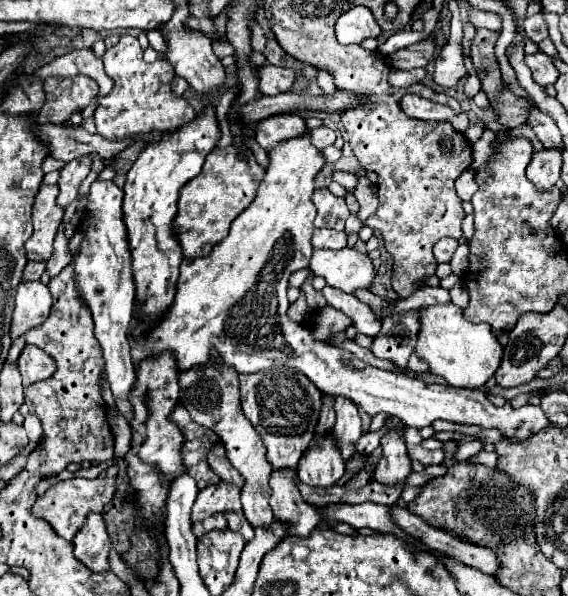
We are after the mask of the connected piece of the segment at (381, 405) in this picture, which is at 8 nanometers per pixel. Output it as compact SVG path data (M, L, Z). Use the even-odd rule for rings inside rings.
M308 135L278 143L278 147L268 155L270 165L254 201L242 215L238 215L238 219L234 219L226 239L222 239L208 257L182 261L174 303L158 323L148 327L148 331L138 339L130 333L142 323L144 305L138 303L134 307L128 327L134 365L142 359L172 351L180 371L208 363L218 369L232 367L236 373L258 373L286 367L306 375L322 393L354 401L370 417L386 413L398 417L408 427L418 429L436 419L444 419L450 423L480 425L484 429L496 427L504 437L518 437L522 441L550 425L540 405L514 409L506 403L504 407L496 407L478 389L432 385L414 377L376 369L344 349L316 341L308 327L290 321L286 317L286 309L290 307L286 297L288 277L298 269L306 269L314 253L310 239L314 233L312 221L316 211L310 197L314 191L314 177L324 163ZM212 351L218 355L212 357Z

